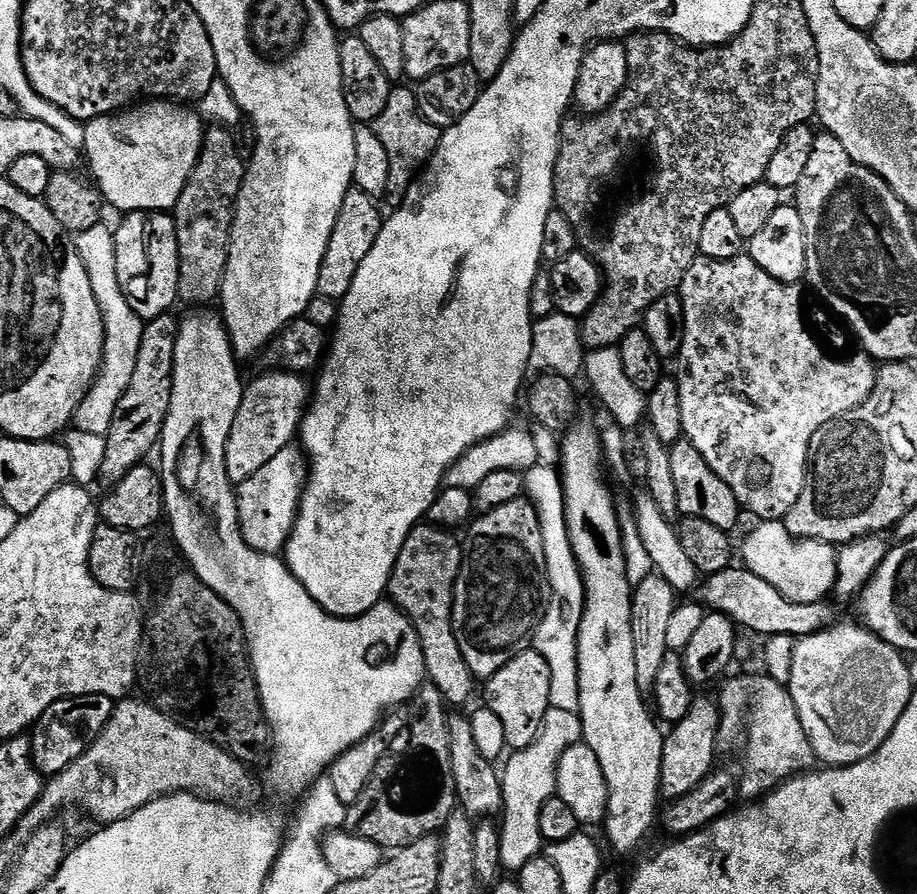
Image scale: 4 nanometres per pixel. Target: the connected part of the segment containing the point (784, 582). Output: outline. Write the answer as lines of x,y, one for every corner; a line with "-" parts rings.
766,520
755,525
757,528
744,540
743,567
749,568
758,578
763,578
786,594
790,602
824,602
833,595
836,586
837,549
820,538
797,538
786,530
779,520

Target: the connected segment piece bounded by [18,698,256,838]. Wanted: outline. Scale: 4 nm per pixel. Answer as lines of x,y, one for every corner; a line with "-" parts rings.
121,699
113,707
110,722
106,722
102,734
98,734
95,742
73,764
66,766
66,770
62,770
45,783
44,793
40,795
38,802
20,819
18,832
19,835
22,834
21,837
27,838
38,829
51,825
55,821
52,819
71,804
85,808
94,819
101,820
101,825
107,826
134,814
139,808
158,798
172,795
173,792
203,794
230,805
235,805
236,799
251,798
256,784
248,773
251,771
241,760
235,760
225,748
219,748
206,737
182,726
177,720
167,716
155,703
143,704
140,700
132,699

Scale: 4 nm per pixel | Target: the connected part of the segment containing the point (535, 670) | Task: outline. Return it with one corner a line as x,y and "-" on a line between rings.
525,650
510,658
498,674
486,681
484,692
486,707
502,722
502,730
506,730
508,748
519,750
530,746
538,738
542,722
546,718
550,702
550,666
546,666
546,658
535,650

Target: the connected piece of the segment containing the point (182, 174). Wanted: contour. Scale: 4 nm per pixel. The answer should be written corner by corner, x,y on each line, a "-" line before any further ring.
149,100
147,102
141,102
135,106
129,107
127,110
121,110
111,116
100,116
96,120
87,121
84,130
84,146
82,149
83,155
86,157
86,164
92,167
92,173
90,173
91,179
94,181
97,188
99,188
101,194
104,195
105,201
109,205
112,204
116,208
121,208
121,213
127,214
129,212
163,212
167,213
176,207
176,203
179,200
179,196
183,192
183,188
187,184
187,180
190,178
191,172
195,168
196,159
199,157
200,148
203,146
204,135
206,131
206,124
203,119
195,111
192,112
191,107
185,106
180,102
173,102
171,100

